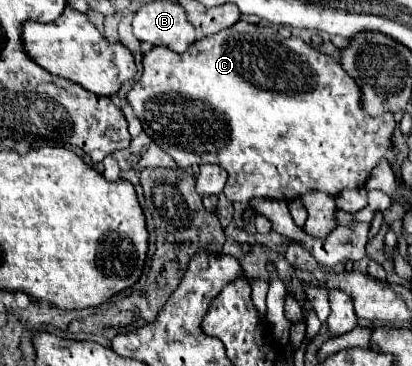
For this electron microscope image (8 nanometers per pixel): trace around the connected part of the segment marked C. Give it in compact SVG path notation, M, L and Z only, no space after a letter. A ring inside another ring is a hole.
M238 21L234 27L228 27L216 35L198 39L196 43L192 43L188 47L186 53L174 53L166 47L152 47L148 53L144 53L142 59L142 75L140 81L128 91L126 101L132 107L134 115L144 123L144 133L150 135L154 139L154 143L166 151L180 169L188 169L194 165L204 165L204 163L216 163L222 169L228 171L228 199L232 203L248 203L252 197L266 197L266 199L298 199L308 191L322 191L326 195L338 195L344 189L360 189L364 187L370 171L376 167L376 163L386 157L388 161L396 159L396 153L392 149L392 131L396 127L394 115L392 113L384 113L382 117L368 117L362 109L360 109L360 91L358 85L348 79L348 75L344 75L342 67L338 61L334 61L332 57L318 53L316 49L312 49L310 45L306 45L302 39L298 37L290 37L284 39L280 37L280 33L270 27L270 25L252 25L246 21Z

